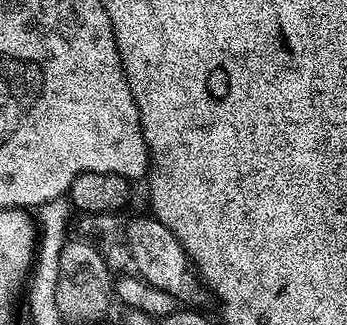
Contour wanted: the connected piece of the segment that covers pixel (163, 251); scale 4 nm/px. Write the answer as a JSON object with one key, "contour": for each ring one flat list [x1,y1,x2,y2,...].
{"contour":[[144,213,133,219,125,227,125,247,129,250,129,259,133,262,132,270,146,279,155,289,173,296,181,305,201,305,207,299,207,291,196,271,193,270,189,257,173,233,152,214]]}

